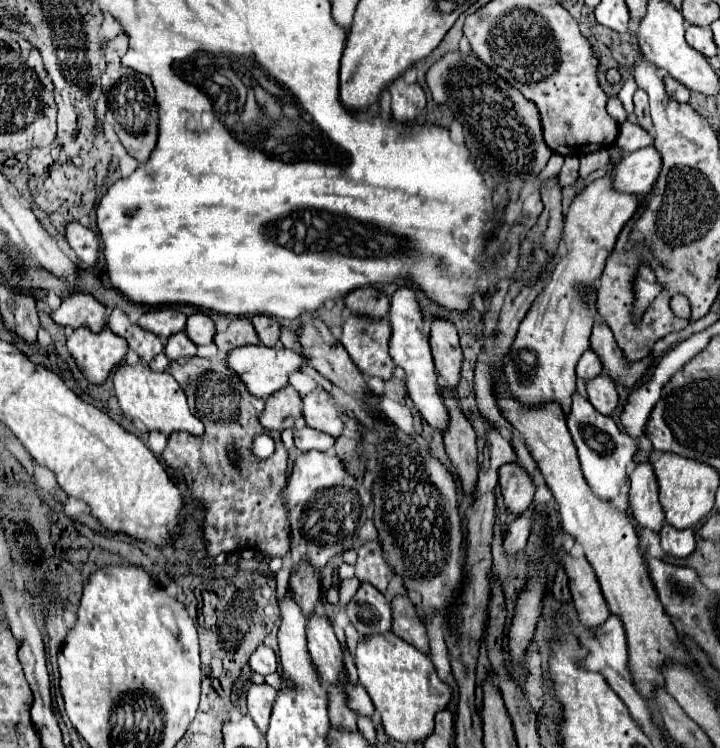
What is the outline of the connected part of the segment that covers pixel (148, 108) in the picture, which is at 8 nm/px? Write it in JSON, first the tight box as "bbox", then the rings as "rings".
{"bbox":[102,32,158,164],"rings":[[[126,32],[118,34],[116,38],[108,40],[102,46],[104,60],[106,60],[106,74],[112,80],[112,86],[104,92],[104,98],[108,102],[104,122],[114,130],[114,134],[118,136],[122,146],[128,150],[128,154],[144,164],[148,160],[148,156],[152,154],[156,140],[158,140],[158,104],[156,104],[156,92],[152,88],[152,80],[148,80],[148,76],[144,76],[132,68],[122,66],[120,58],[126,54],[126,50],[128,50]]]}

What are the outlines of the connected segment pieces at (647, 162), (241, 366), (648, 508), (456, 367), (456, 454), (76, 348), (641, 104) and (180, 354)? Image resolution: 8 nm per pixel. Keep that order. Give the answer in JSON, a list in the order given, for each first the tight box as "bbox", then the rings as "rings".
[{"bbox":[610,146,660,196],"rings":[[[652,146],[624,154],[610,174],[612,188],[624,194],[644,196],[652,190],[660,166],[660,154]]]},{"bbox":[226,346,304,400],"rings":[[[242,346],[242,348],[234,348],[228,358],[226,358],[226,366],[236,372],[236,376],[240,376],[240,380],[244,380],[244,386],[248,386],[248,392],[252,392],[252,396],[266,400],[272,392],[278,392],[280,388],[284,388],[288,384],[288,374],[298,370],[304,364],[304,356],[296,354],[292,350],[276,350],[276,348],[266,348],[266,346]]]},{"bbox":[630,462,664,530],"rings":[[[640,462],[630,474],[630,510],[636,522],[650,530],[660,530],[664,524],[664,510],[658,500],[658,480],[650,462]]]},{"bbox":[430,318,462,388],"rings":[[[434,318],[430,328],[430,348],[442,382],[454,388],[460,382],[462,350],[456,326],[446,318]]]},{"bbox":[442,388,478,498],"rings":[[[442,388],[442,400],[448,408],[448,428],[444,432],[444,444],[446,452],[460,476],[462,488],[466,498],[472,496],[472,490],[478,480],[478,464],[476,464],[476,434],[472,430],[472,424],[462,414],[458,406],[458,398],[450,388]]]},{"bbox":[66,328,128,384],"rings":[[[78,328],[70,334],[68,342],[66,342],[76,366],[80,368],[80,372],[84,374],[84,378],[90,382],[90,384],[104,384],[104,380],[108,378],[108,374],[120,366],[126,358],[126,352],[128,352],[128,342],[120,336],[116,336],[112,330],[104,328],[100,334],[92,334],[88,328]]]},{"bbox":[634,88,652,130],"rings":[[[640,88],[634,92],[634,116],[636,116],[636,124],[640,124],[644,130],[652,128],[652,120],[648,112],[648,94]]]},{"bbox":[164,332,196,362],"rings":[[[178,332],[178,334],[168,338],[164,354],[170,362],[188,360],[188,358],[196,356],[196,344],[192,344],[192,340],[188,340],[188,336],[184,332]]]}]

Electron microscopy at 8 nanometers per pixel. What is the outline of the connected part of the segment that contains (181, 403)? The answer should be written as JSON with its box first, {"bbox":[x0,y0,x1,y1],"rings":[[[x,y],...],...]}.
{"bbox":[114,364,204,436],"rings":[[[136,364],[136,366],[120,366],[114,374],[114,394],[120,402],[120,408],[124,414],[136,422],[140,422],[148,432],[158,430],[170,436],[172,432],[190,432],[194,436],[204,434],[204,424],[190,412],[186,404],[184,390],[180,384],[166,372],[158,374],[150,370],[146,364]]]}

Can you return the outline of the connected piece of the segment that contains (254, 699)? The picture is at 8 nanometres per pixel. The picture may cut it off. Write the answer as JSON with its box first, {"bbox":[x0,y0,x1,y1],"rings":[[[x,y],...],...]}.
{"bbox":[246,684,276,732],"rings":[[[252,684],[246,692],[248,714],[252,716],[252,720],[260,728],[260,732],[266,732],[266,728],[268,728],[268,718],[270,718],[274,698],[276,698],[276,692],[268,684]]]}

